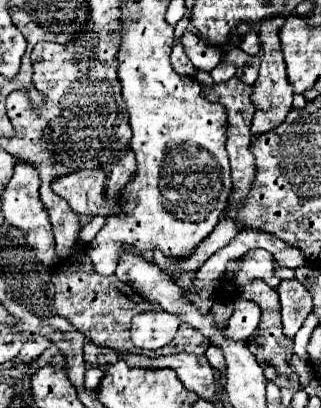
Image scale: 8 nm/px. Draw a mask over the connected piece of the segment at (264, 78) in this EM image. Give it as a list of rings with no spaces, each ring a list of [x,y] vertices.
[[[276,16],[276,18],[264,18],[260,22],[260,44],[262,44],[262,62],[260,62],[260,74],[258,80],[254,82],[254,90],[252,90],[252,102],[256,106],[256,114],[252,120],[252,134],[262,134],[268,130],[274,130],[278,124],[284,122],[286,114],[292,108],[292,84],[288,82],[288,74],[284,70],[284,54],[280,50],[280,38],[278,38],[278,30],[284,24],[284,16]]]

